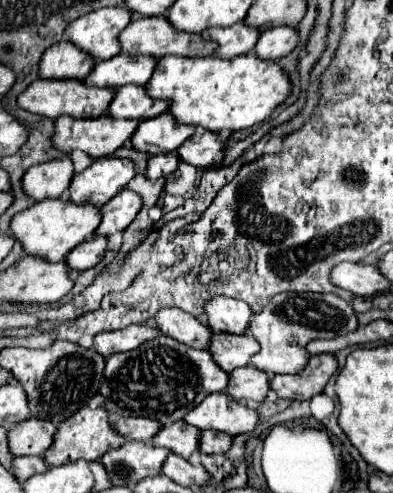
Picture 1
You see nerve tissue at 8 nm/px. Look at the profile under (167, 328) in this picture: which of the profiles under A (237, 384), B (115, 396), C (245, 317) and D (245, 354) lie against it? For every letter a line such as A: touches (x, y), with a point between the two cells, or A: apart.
A: apart
B: touches (183, 342)
C: touches (207, 324)
D: touches (210, 340)

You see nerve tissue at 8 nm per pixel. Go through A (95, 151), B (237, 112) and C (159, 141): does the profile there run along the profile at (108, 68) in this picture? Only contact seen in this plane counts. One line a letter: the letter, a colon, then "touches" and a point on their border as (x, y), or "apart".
A: apart
B: touches (151, 73)
C: apart

